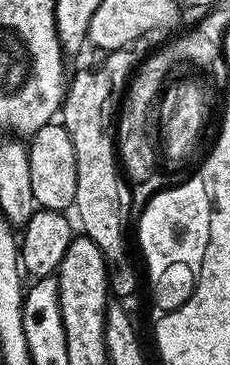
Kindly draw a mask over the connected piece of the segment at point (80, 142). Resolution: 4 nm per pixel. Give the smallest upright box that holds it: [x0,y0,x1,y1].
[63,26,171,263]

